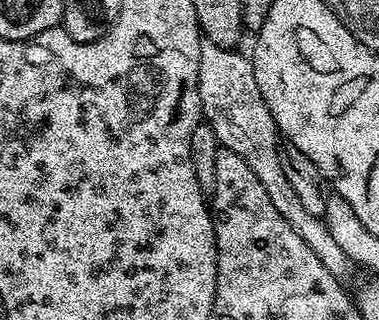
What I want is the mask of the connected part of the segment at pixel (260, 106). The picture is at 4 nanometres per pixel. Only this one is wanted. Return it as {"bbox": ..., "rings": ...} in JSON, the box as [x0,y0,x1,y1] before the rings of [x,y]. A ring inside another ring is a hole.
{"bbox":[199,43,349,278],"rings":[[[204,43],[201,47],[199,98],[203,108],[203,117],[213,127],[220,146],[241,155],[241,159],[245,159],[245,163],[249,163],[253,175],[257,175],[257,179],[261,179],[261,187],[265,187],[265,192],[268,193],[269,200],[273,202],[273,207],[277,207],[277,215],[281,215],[285,219],[285,223],[289,223],[289,227],[293,227],[293,231],[297,231],[297,235],[301,235],[301,239],[305,239],[305,243],[309,243],[313,255],[317,255],[317,259],[321,259],[321,263],[325,263],[325,267],[334,277],[346,278],[347,268],[349,268],[347,256],[343,254],[341,246],[333,239],[333,235],[329,235],[326,220],[322,217],[309,215],[309,211],[305,211],[305,207],[301,207],[301,199],[297,199],[297,194],[293,192],[293,186],[289,184],[289,178],[285,176],[279,154],[281,144],[279,128],[275,126],[273,115],[261,95],[261,87],[257,87],[257,75],[252,58],[248,54],[246,57],[245,54],[239,52],[238,48],[226,49],[208,43]]]}

